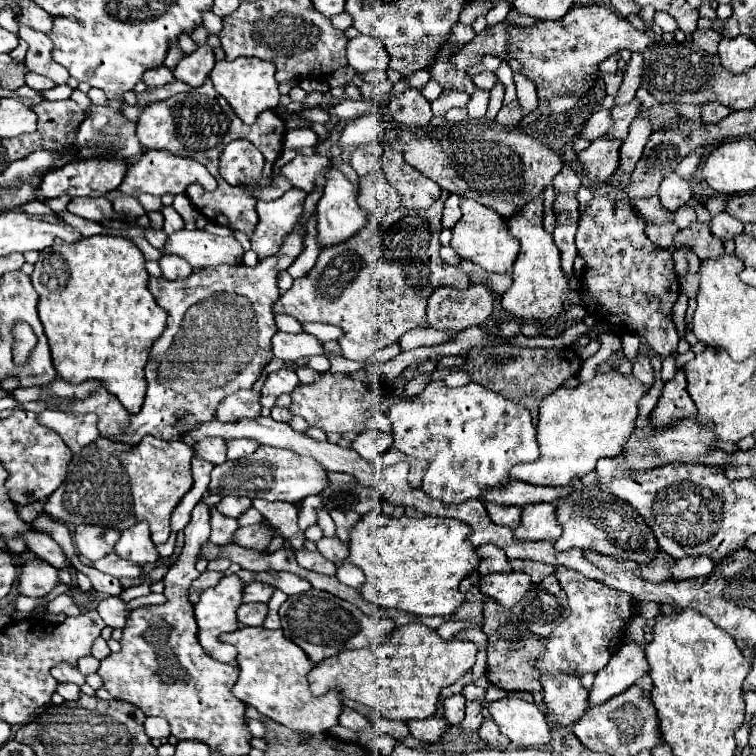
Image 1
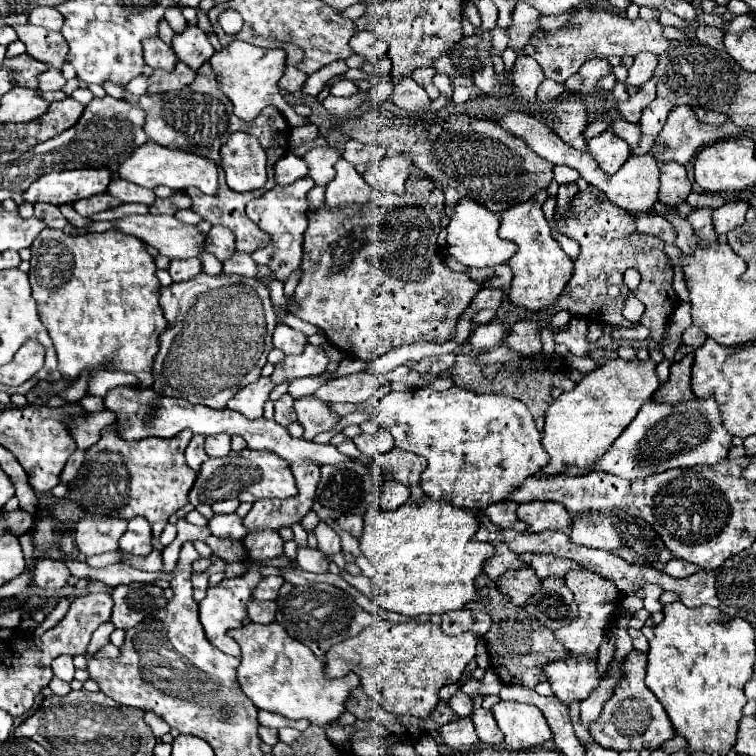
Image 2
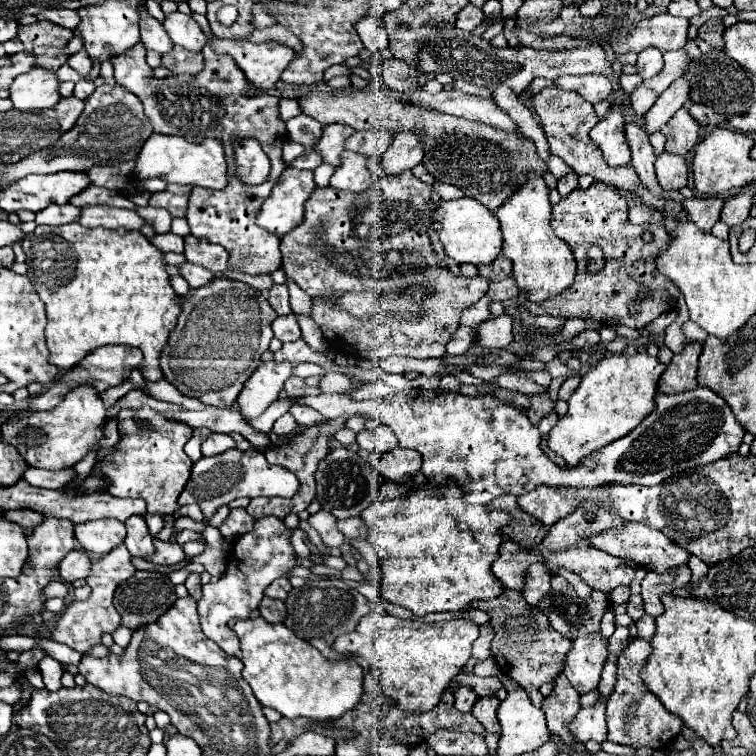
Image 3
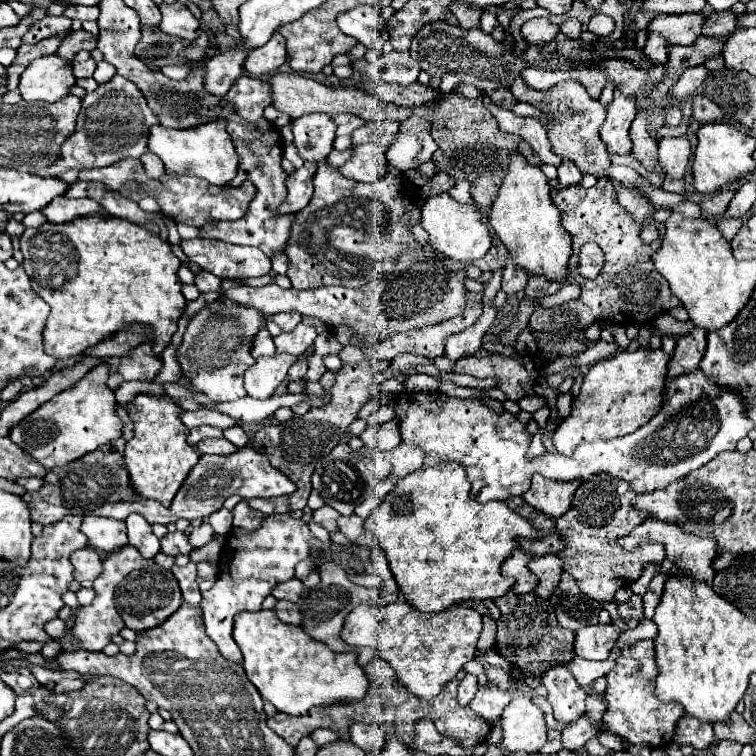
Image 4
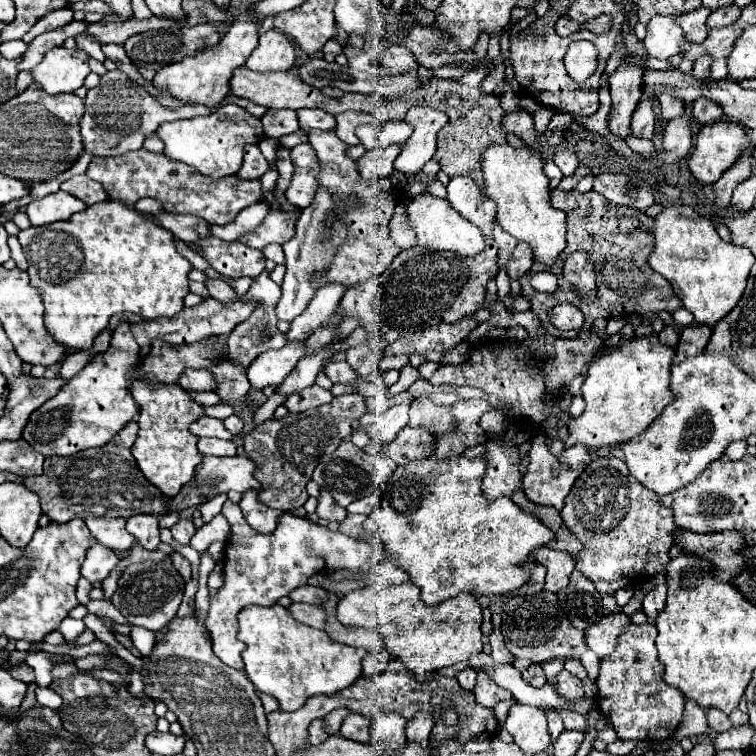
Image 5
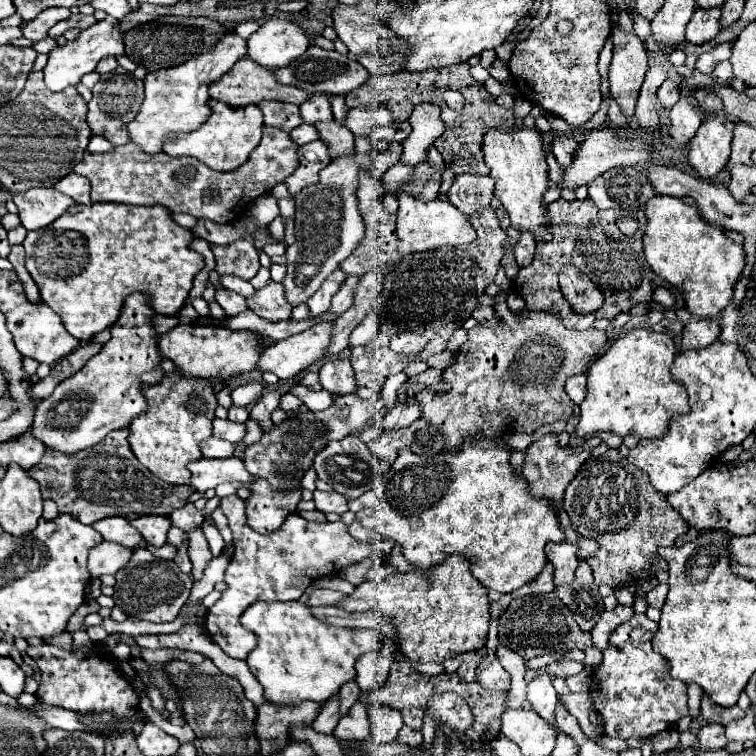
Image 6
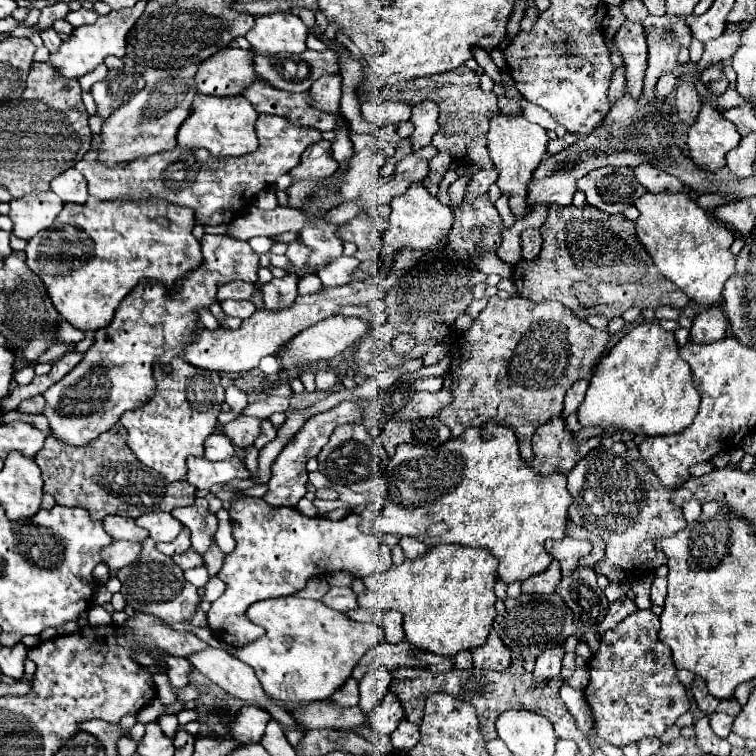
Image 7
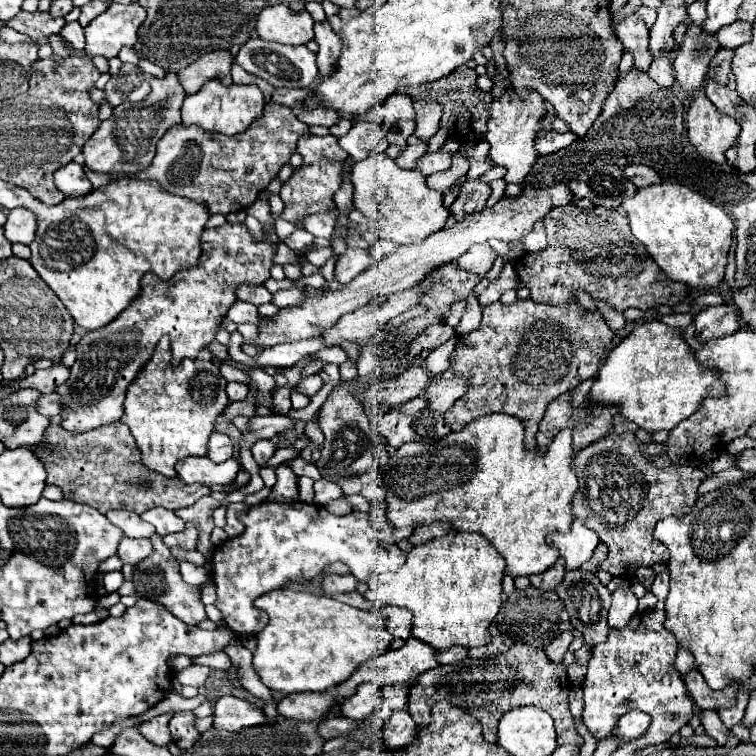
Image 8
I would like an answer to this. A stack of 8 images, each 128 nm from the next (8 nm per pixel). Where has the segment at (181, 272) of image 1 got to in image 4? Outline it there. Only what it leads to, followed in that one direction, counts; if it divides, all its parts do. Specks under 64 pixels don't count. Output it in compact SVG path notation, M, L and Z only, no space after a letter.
M202 270L202 272L196 274L196 282L194 284L196 284L196 288L200 292L218 292L220 284L222 284L222 278L218 278L218 276Z

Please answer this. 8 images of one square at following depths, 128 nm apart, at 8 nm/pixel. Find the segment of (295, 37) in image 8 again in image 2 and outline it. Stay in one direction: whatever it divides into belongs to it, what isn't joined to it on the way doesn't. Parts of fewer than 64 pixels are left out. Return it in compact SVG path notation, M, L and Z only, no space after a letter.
M232 40L228 46L224 46L220 52L214 52L214 56L210 58L210 64L220 78L222 92L230 96L234 104L236 116L240 116L242 120L252 120L260 114L262 108L276 106L284 114L290 126L298 126L298 124L304 124L304 118L300 118L290 108L290 104L282 98L280 88L278 88L278 80L284 76L284 62L286 62L284 50L258 48L258 46L240 42L240 40Z

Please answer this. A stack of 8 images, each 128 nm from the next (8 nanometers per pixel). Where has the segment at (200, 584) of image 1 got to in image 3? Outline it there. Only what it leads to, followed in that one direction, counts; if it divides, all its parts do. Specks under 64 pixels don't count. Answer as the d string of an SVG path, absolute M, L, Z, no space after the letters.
M194 572L188 574L184 586L188 588L188 594L190 594L194 600L200 600L200 596L202 596L202 590L200 590L200 574L194 574Z

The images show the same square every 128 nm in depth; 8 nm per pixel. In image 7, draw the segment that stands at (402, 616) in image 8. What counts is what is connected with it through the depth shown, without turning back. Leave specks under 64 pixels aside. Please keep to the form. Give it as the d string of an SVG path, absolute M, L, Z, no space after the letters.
M394 610L374 612L370 616L370 620L374 620L376 624L380 624L384 628L388 644L400 644L400 642L404 642L406 636L402 632L402 614L400 612L394 612Z

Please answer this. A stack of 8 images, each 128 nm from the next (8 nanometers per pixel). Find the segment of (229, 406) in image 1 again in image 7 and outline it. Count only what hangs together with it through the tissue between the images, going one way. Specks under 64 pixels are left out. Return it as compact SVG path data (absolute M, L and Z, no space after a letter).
M332 316L328 320L322 320L310 328L306 328L304 332L300 332L298 336L294 336L294 340L290 340L286 346L288 346L288 352L286 356L282 358L280 366L290 370L294 368L296 364L300 362L314 362L314 360L330 360L334 356L338 356L340 352L348 350L350 346L354 346L364 334L368 332L368 322L362 320L362 318L346 318L346 316Z

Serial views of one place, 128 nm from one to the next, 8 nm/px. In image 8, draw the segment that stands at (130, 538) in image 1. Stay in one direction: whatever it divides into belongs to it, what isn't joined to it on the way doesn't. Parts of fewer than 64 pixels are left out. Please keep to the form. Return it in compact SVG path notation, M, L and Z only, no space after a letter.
M150 508L150 512L142 514L142 520L154 524L160 536L184 530L184 520L178 518L174 512L170 512L168 508Z

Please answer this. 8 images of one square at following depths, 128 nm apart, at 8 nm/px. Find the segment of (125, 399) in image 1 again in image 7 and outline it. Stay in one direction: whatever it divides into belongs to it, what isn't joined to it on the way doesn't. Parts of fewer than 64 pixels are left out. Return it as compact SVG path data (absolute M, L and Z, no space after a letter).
M88 196L86 204L66 204L52 228L28 240L26 264L42 278L52 304L64 320L84 332L96 332L112 322L114 310L140 278L154 278L172 290L178 278L202 264L200 242L192 234L194 224L196 220L190 208L168 204L166 200L94 200L94 196Z

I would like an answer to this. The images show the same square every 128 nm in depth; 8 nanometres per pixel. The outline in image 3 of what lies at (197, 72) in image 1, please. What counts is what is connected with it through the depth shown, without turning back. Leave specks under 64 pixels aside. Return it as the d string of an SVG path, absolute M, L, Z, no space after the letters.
M182 12L166 14L164 28L174 44L178 44L190 52L200 52L202 46L208 42L208 38L204 36L204 32L196 24L196 20Z

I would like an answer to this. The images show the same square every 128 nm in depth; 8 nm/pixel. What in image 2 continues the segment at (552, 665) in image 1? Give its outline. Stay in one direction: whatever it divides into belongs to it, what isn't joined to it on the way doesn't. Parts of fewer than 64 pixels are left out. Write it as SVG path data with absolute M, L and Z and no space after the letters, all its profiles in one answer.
M572 570L564 576L568 588L574 592L574 602L578 604L578 620L574 620L570 626L564 626L554 632L554 636L564 644L564 648L576 656L588 654L592 658L598 656L598 646L602 642L602 636L608 628L608 618L614 616L616 602L618 602L618 590L610 580L602 580L602 576L586 570Z

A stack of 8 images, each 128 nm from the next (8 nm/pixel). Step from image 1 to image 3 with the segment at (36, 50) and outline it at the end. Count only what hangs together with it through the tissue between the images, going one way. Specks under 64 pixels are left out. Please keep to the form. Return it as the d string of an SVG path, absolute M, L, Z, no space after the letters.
M40 20L30 26L20 26L18 38L24 42L26 50L38 48L38 46L54 46L62 48L70 42L74 32L70 28L58 28L58 24L50 24L48 20Z

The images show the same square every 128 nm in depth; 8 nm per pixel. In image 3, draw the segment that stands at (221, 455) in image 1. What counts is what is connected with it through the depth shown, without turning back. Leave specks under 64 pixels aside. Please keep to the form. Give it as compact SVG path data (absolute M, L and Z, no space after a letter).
M212 434L212 436L208 436L204 440L202 454L203 456L216 456L216 454L220 454L224 450L234 448L234 446L236 446L236 442L228 434Z

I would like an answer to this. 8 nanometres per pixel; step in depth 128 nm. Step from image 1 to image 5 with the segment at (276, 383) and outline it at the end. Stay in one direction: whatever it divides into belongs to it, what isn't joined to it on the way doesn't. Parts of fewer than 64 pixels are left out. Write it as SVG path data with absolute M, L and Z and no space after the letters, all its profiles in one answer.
M332 282L318 288L308 308L292 320L292 326L286 332L288 340L306 340L318 326L326 324L334 308L340 304L344 292L346 292L344 284L332 284Z

